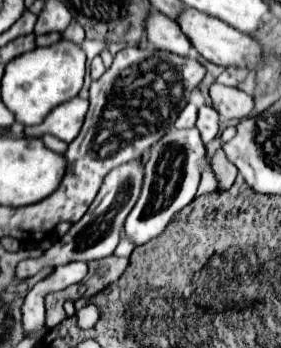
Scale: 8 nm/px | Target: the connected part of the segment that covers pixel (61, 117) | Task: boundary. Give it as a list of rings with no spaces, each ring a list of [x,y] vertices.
[[[73,97],[65,105],[59,105],[57,109],[53,109],[49,113],[49,117],[45,117],[45,121],[41,125],[27,127],[25,133],[27,135],[51,133],[57,139],[61,139],[65,143],[71,143],[77,137],[77,133],[79,133],[79,129],[83,125],[83,117],[87,113],[87,107],[89,107],[89,103],[85,99]]]

